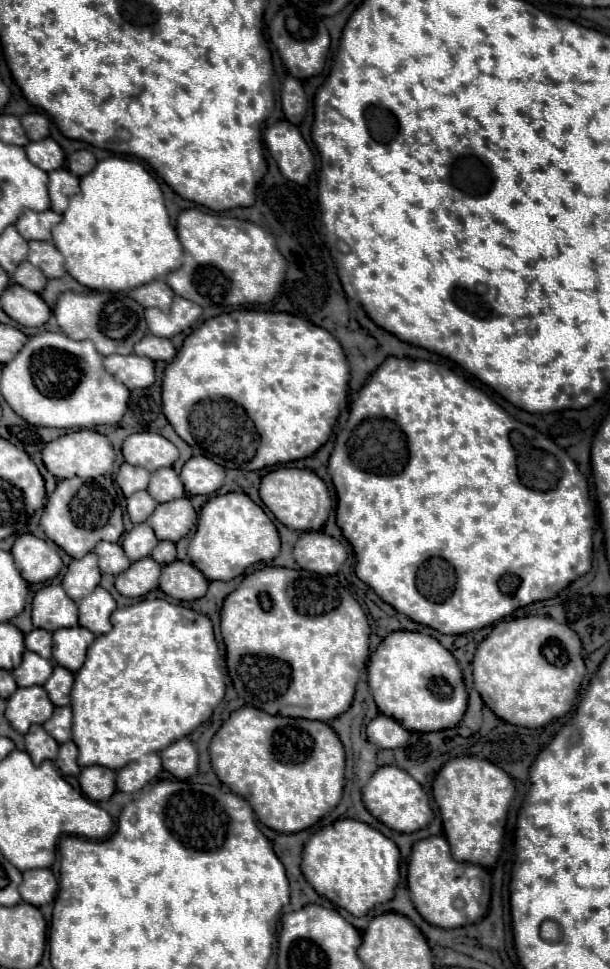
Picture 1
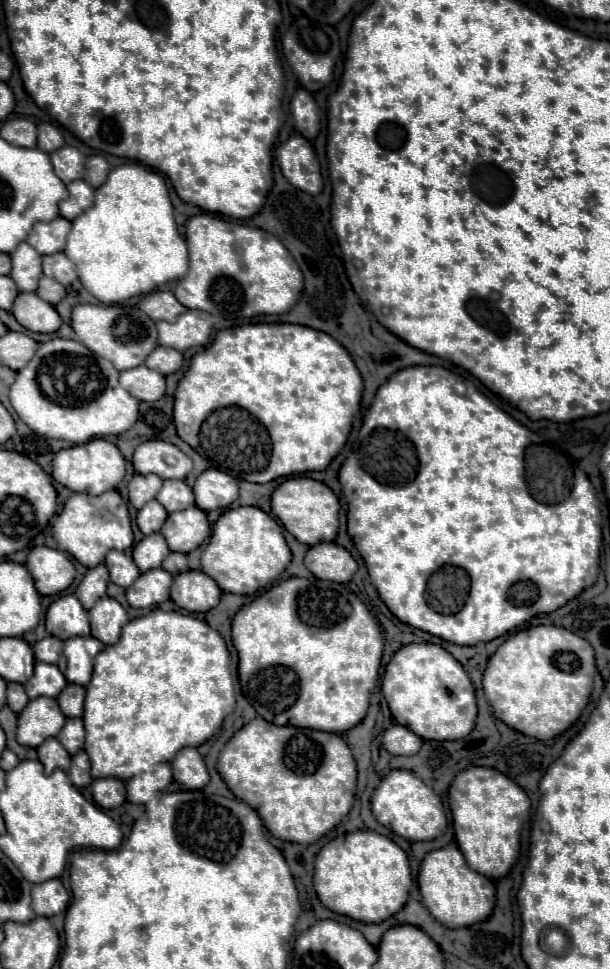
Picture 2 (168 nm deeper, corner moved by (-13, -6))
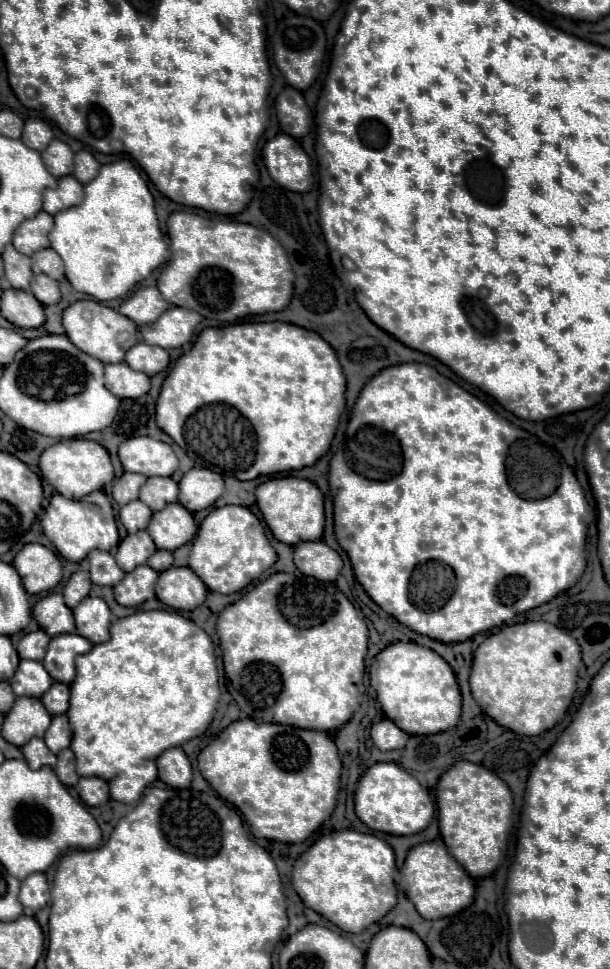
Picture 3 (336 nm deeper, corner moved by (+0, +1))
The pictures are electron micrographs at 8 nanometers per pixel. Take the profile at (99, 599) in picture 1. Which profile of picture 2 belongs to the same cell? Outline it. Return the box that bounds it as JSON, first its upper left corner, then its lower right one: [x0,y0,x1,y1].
[88,597,128,645]

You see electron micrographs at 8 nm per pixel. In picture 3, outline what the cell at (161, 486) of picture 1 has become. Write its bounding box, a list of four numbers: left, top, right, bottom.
[141,476,177,512]

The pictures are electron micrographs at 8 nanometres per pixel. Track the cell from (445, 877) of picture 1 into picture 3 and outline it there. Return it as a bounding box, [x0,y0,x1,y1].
[401,838,475,920]

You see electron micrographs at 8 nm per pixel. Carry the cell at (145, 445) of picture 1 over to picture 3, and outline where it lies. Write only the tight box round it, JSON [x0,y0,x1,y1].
[119,436,179,476]

